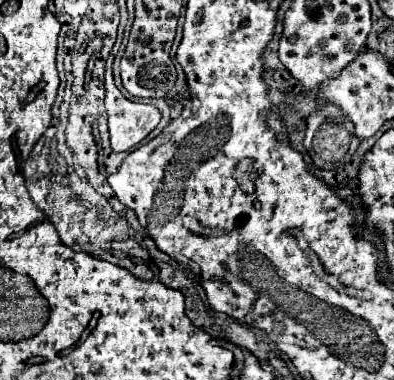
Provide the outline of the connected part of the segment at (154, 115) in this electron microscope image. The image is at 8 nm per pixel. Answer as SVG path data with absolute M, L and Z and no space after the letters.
M112 60L106 62L106 108L108 128L114 152L136 148L160 122L160 112L152 104L136 104L126 100L112 78Z

